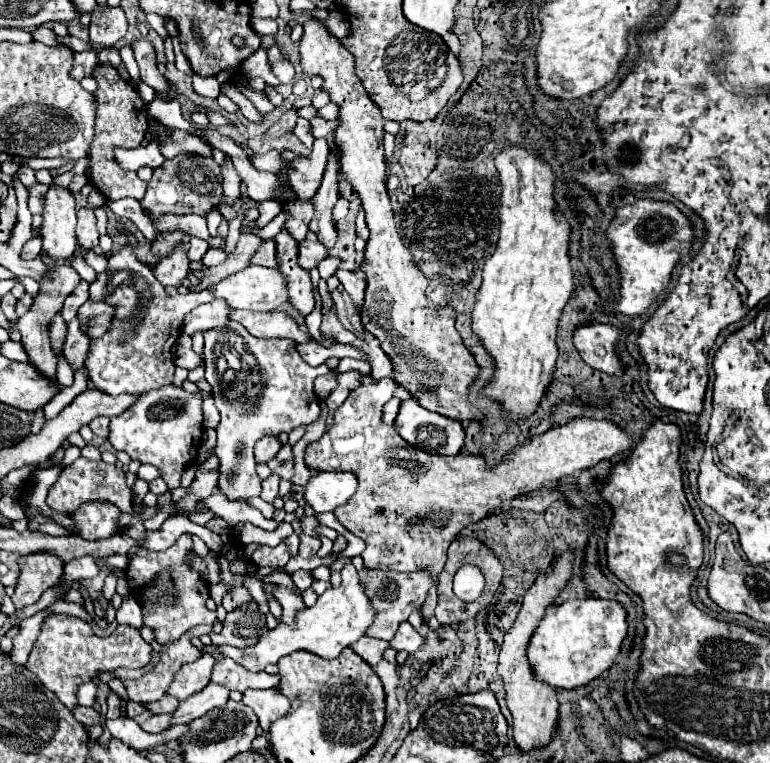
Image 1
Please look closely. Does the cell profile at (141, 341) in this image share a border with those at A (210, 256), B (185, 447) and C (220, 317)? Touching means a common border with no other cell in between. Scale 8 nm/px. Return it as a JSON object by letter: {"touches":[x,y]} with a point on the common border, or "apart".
{"A":"apart","B":{"touches":[155,389]},"C":{"touches":[191,310]}}

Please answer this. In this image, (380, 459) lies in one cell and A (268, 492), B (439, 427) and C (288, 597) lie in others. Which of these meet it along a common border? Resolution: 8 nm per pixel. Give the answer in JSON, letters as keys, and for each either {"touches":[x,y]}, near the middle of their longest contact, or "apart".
{"A":"apart","B":{"touches":[418,448]},"C":"apart"}

